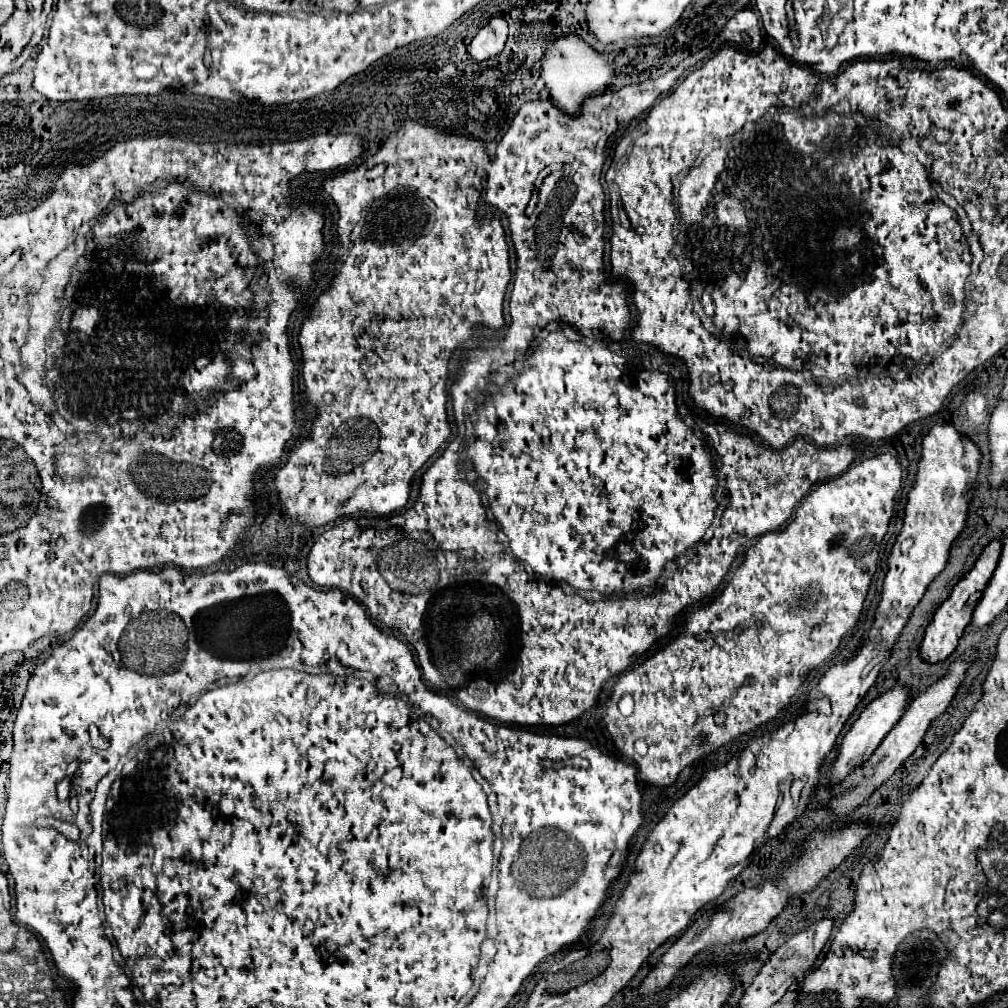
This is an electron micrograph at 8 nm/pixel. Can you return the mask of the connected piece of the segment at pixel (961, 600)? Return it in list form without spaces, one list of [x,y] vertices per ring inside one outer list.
[[[992,540],[992,542],[984,548],[984,552],[980,554],[980,558],[978,558],[978,562],[974,564],[974,568],[954,586],[954,590],[952,590],[952,594],[948,596],[948,600],[936,610],[934,620],[932,620],[930,626],[926,628],[926,636],[924,636],[924,642],[922,642],[922,646],[920,646],[920,656],[922,656],[926,662],[940,662],[940,660],[948,658],[948,656],[956,650],[958,640],[962,638],[964,628],[970,624],[972,612],[974,612],[974,608],[978,606],[978,602],[980,602],[980,598],[982,598],[982,594],[984,594],[984,590],[986,590],[986,586],[988,586],[988,582],[990,582],[990,578],[992,578],[996,566],[998,566],[1000,554],[1002,554],[1002,540]]]

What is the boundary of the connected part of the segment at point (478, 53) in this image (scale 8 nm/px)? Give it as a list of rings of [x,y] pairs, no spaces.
[[[492,18],[470,42],[470,56],[476,62],[490,60],[504,50],[508,38],[508,26],[504,18]]]

